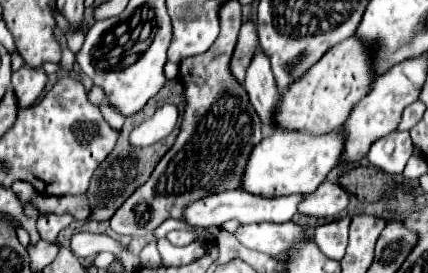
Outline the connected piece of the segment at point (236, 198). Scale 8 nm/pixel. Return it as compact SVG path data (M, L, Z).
M225 191L225 193L209 195L209 197L193 203L185 211L183 219L189 225L204 228L211 225L221 226L224 222L231 219L237 219L239 223L261 223L261 221L287 223L297 213L297 203L299 203L297 195L283 195L283 197L275 197L275 199L261 199L261 195L249 195L247 191Z

